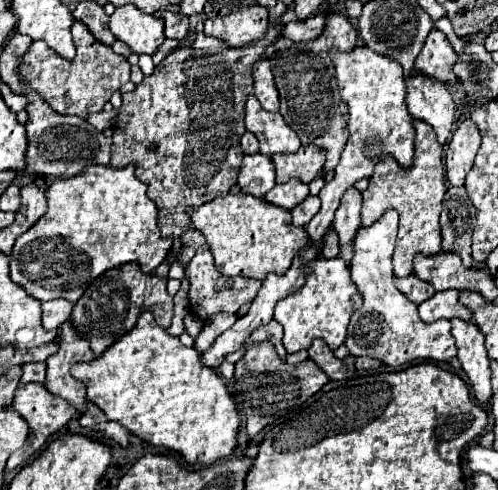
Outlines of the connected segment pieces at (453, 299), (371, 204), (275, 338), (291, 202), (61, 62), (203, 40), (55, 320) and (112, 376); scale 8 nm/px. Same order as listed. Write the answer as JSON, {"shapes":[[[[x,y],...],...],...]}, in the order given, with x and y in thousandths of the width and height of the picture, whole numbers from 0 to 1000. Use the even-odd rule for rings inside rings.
{"shapes":[[[[884,594],[871,606],[855,610],[839,631],[843,631],[843,651],[863,659],[880,651],[928,651],[936,659],[948,659],[948,635],[924,622],[920,614],[920,594]]],[[[831,243],[835,259],[835,316],[831,337],[823,345],[807,345],[787,320],[767,324],[755,337],[751,357],[743,361],[743,378],[735,390],[727,390],[727,459],[755,455],[775,427],[795,427],[803,439],[803,467],[795,488],[795,512],[791,512],[791,561],[795,565],[819,565],[827,561],[827,529],[831,520],[876,520],[884,516],[884,431],[896,386],[892,369],[892,337],[888,337],[888,296],[876,288],[871,263],[855,255],[851,247]]],[[[552,651],[536,663],[522,665],[518,671],[506,676],[502,688],[494,692],[490,708],[506,708],[506,704],[518,704],[526,696],[546,696],[550,708],[554,708],[554,716],[558,716],[558,724],[566,733],[574,733],[574,712],[566,704],[566,667],[562,667],[562,659],[554,659]]],[[[582,365],[578,373],[554,378],[546,390],[534,394],[534,410],[546,418],[558,418],[566,427],[586,431],[590,422],[598,422],[610,406],[618,402],[618,378],[610,378],[598,365]]],[[[157,43],[145,55],[145,71],[157,100],[149,124],[120,116],[100,96],[80,96],[80,88],[64,88],[60,104],[44,120],[40,157],[68,186],[88,194],[88,202],[100,210],[100,218],[108,218],[108,227],[173,243],[181,231],[205,227],[209,210],[221,206],[225,190],[237,186],[241,173],[261,165],[261,129],[253,124],[253,116],[233,112],[225,96],[193,84],[189,71]]],[[[398,63],[386,96],[390,96],[390,100],[418,100],[418,96],[450,96],[450,88],[446,88],[442,80],[434,80],[434,76],[418,76],[418,71],[410,71],[406,63]]],[[[108,610],[84,618],[84,663],[88,671],[116,671],[129,655],[141,651],[145,618],[133,610]]],[[[297,635],[285,639],[273,667],[213,712],[205,729],[185,741],[145,745],[145,769],[169,782],[177,814],[209,839],[217,859],[241,863],[293,904],[361,924],[382,949],[426,949],[438,937],[462,933],[478,912],[478,876],[486,855],[446,769],[402,741],[402,720],[390,708],[369,708],[357,688],[337,684],[333,671],[313,663]]]]}

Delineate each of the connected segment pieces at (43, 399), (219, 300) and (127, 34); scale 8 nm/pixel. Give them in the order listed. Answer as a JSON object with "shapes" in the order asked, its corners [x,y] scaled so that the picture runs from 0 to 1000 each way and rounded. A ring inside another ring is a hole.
{"shapes":[[[[80,782],[40,786],[40,790],[32,794],[32,806],[28,806],[28,831],[32,831],[32,839],[40,843],[40,851],[56,863],[60,888],[56,888],[48,912],[44,912],[40,920],[32,920],[32,924],[16,937],[16,953],[12,953],[16,961],[24,961],[24,957],[48,949],[60,933],[68,933],[72,924],[80,924],[84,912],[88,912],[88,904],[96,900],[96,892],[108,888],[112,880],[120,880],[120,876],[149,851],[149,843],[153,843],[153,835],[149,835],[137,818],[100,806],[100,802],[92,798],[92,790],[80,786]]],[[[382,467],[369,484],[373,500],[394,500],[398,512],[386,524],[382,541],[378,541],[378,573],[382,573],[382,631],[394,647],[402,647],[406,655],[422,651],[434,639],[474,639],[490,618],[502,618],[510,610],[510,602],[518,598],[518,586],[526,573],[518,569],[494,569],[494,565],[450,565],[426,533],[426,516],[414,504],[410,484],[394,471]]],[[[249,10],[221,35],[221,59],[229,76],[253,88],[265,108],[309,112],[329,88],[329,43],[309,31],[293,31],[269,10]]]]}

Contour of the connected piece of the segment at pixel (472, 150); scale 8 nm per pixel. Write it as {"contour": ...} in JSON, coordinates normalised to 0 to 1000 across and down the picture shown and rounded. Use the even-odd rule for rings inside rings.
{"contour":[[[936,243],[900,296],[896,312],[896,361],[908,378],[932,378],[932,365],[952,337],[956,308],[964,300],[964,267],[948,243]]]}

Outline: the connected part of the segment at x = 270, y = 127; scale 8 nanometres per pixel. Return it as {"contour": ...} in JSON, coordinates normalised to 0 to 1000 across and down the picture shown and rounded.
{"contour":[[[514,198],[494,206],[494,263],[522,288],[522,312],[590,312],[602,304],[598,276],[570,251],[562,231],[538,231],[526,222]]]}

